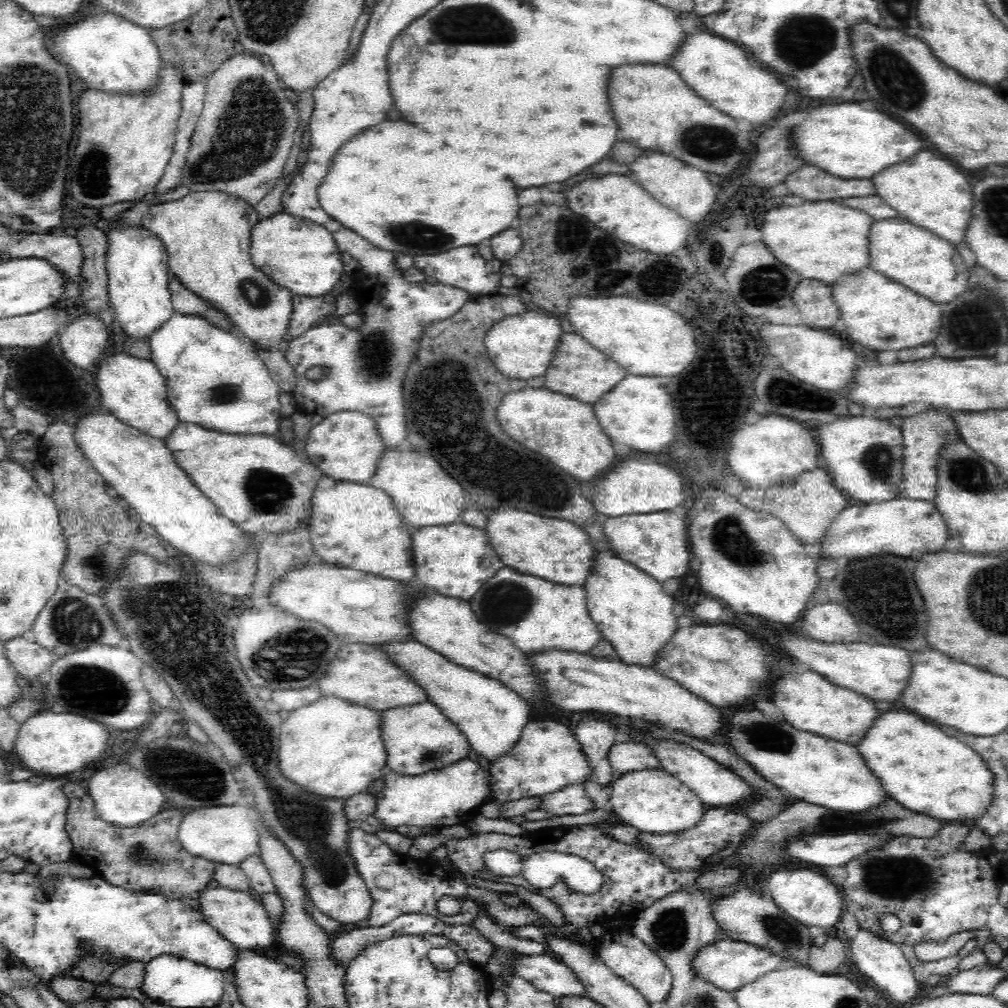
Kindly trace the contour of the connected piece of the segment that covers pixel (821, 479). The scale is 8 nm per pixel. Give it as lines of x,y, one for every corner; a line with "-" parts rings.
820,465
800,474
790,484
792,484
792,488
788,488
788,486
768,487
763,497
764,511
774,516
780,516
792,534
799,538
803,545
815,546
817,541
824,536
824,532
828,530
828,525
832,524
836,514
845,507
845,499
832,484
829,474

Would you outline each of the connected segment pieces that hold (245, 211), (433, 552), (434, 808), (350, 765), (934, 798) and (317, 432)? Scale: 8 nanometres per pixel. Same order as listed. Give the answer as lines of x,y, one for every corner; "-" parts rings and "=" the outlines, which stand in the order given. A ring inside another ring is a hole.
204,189
200,192
190,190
189,194
178,200
148,206
140,218
144,225
164,241
169,252
170,271
182,281
184,287
224,310
235,321
236,332
246,342
258,343
260,347
281,348
284,330
293,310
292,294
272,281
272,277
255,264
251,249
253,232
261,218
254,204
227,189
=
459,521
412,528
410,538
413,581
442,592
446,596
462,596
464,600
470,600
480,585
501,566
498,556
484,535
484,529
472,528
=
468,758
422,776
397,776
388,772
384,779
386,787
377,794
373,816
389,828
401,825
466,825
486,802
487,776
483,762
=
320,698
291,712
280,728
280,747
277,749
280,776
305,794
320,799
350,798
366,792
375,780
385,775
385,749
378,733
378,713
332,698
=
893,707
882,714
876,711
864,730
853,745
858,756
862,756
885,795
910,811
942,822
970,824
988,804
992,776
980,756
925,719
=
338,411
315,426
311,426
304,438
303,450
312,466
336,480
352,480
368,483
380,454
386,446
380,439
374,421
358,411

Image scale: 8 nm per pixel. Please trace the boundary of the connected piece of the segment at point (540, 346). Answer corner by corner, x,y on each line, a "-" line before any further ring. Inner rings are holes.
522,312
504,316
484,332
483,346
496,370
508,378
527,380
544,374
561,327
556,314

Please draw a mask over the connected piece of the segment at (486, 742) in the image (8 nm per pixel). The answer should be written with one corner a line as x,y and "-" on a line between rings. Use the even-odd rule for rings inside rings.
393,637
392,640
373,641
365,646
384,655
384,659
392,663
408,682
420,688
425,700
438,707
448,722
456,726
460,724
458,730
468,741
469,749
475,750
484,761
492,761
510,749
512,742
520,736
520,728
531,719
528,718
531,716
528,714
528,708
532,708
530,702
514,688
479,669
456,664
412,637

